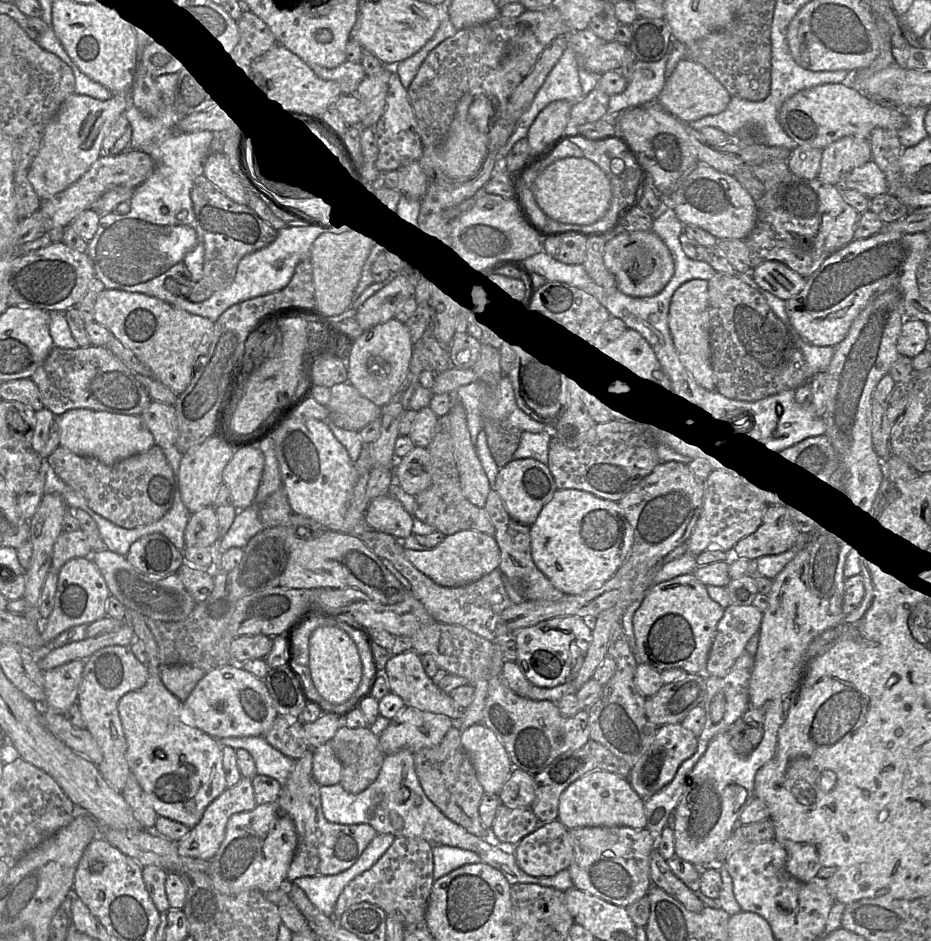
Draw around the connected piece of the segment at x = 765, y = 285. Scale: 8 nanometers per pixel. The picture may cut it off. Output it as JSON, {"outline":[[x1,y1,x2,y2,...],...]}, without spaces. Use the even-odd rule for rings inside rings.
{"outline":[[766,261,754,268,752,278,761,288,783,301,798,295,807,280,778,261]]}

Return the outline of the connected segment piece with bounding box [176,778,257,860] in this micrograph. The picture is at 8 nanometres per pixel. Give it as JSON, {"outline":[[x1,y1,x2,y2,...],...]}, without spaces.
{"outline":[[241,778,237,784,226,788,213,800,205,809,200,821,188,831,184,838,176,843,179,854,191,858,211,860,225,837,225,828,229,817,235,813,251,811,256,806,251,779]]}

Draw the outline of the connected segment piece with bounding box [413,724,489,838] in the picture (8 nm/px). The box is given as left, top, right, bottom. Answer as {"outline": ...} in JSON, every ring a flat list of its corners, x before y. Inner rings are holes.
{"outline":[[454,724,438,745,414,752,416,775,426,796,447,818,467,832,479,838,487,838,489,830,483,826,479,816,479,806,485,791,477,778,471,758,461,743,461,731]]}

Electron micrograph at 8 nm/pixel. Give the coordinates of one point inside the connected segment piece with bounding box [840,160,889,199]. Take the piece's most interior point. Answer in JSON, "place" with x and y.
{"place":[868,179]}

